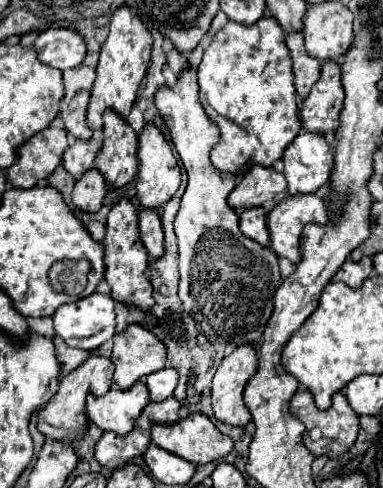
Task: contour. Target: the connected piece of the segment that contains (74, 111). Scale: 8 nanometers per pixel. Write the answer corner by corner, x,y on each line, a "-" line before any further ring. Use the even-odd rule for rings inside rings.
81,90
81,92
75,94
75,98
69,102
69,106
61,112
61,118
65,122
65,130
71,136
81,138
81,140
89,140
93,136
93,132
91,132
91,128
87,126
87,120
85,120
87,106
89,106
89,92

